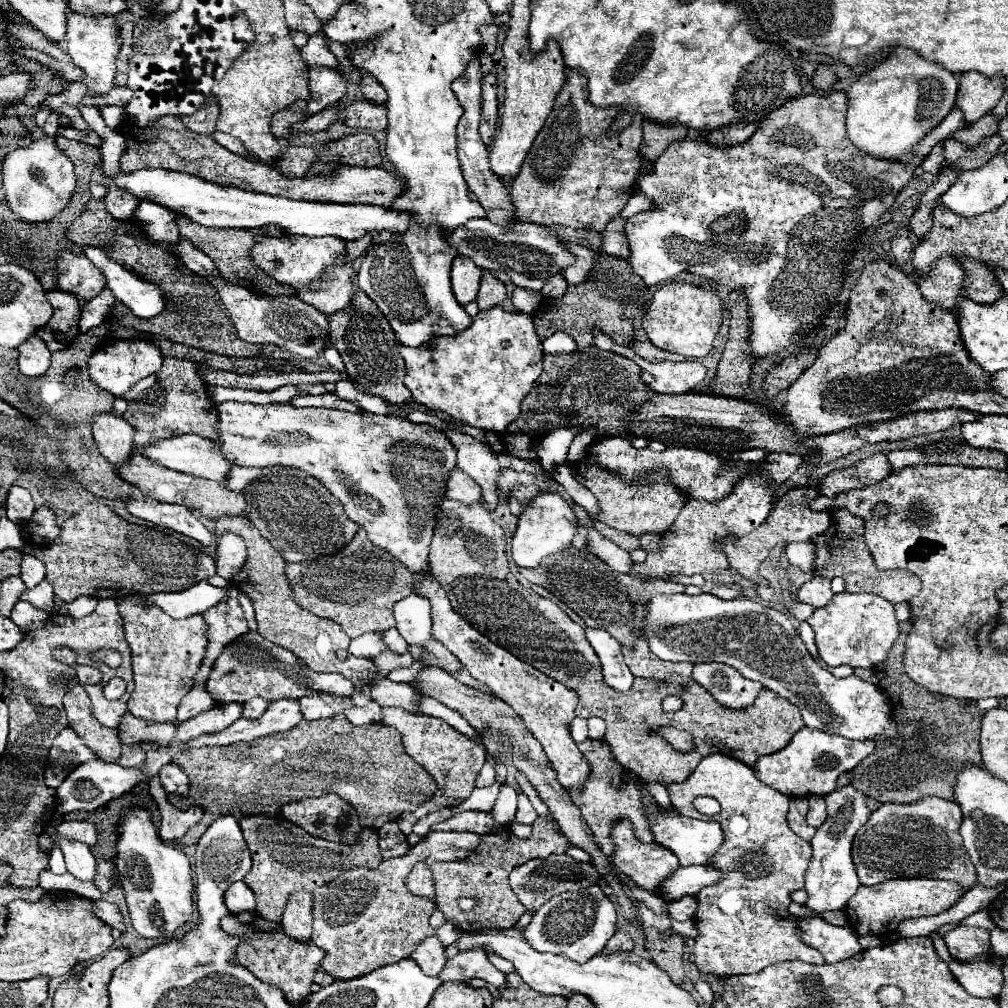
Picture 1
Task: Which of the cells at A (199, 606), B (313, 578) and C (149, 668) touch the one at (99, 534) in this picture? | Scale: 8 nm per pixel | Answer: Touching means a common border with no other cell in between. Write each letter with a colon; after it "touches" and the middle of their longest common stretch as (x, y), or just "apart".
A: touches (178, 591)
B: apart
C: touches (129, 595)

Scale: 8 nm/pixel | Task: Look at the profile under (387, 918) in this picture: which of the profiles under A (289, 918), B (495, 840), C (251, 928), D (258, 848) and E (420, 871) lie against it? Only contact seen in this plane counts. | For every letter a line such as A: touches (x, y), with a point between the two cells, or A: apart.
A: touches (312, 916)
B: touches (458, 859)
C: touches (321, 949)
D: touches (348, 869)
E: touches (409, 890)

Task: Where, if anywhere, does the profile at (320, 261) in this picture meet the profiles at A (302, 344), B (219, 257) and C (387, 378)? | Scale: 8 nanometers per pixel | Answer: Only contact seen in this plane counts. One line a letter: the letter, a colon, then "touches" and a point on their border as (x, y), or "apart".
A: touches (311, 305)
B: touches (264, 269)
C: touches (345, 306)

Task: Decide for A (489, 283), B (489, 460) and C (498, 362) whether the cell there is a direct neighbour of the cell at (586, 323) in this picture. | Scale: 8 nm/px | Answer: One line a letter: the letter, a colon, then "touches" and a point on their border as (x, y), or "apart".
A: apart
B: apart
C: touches (535, 329)

